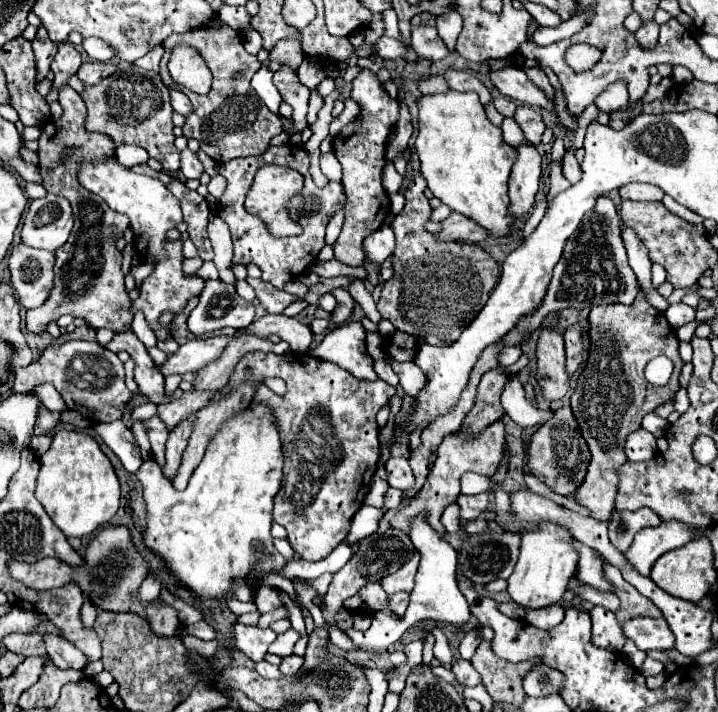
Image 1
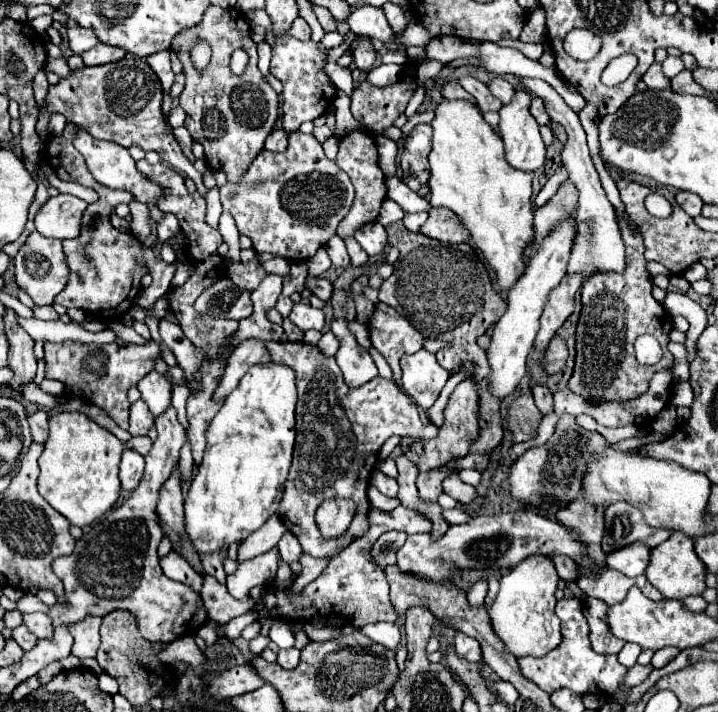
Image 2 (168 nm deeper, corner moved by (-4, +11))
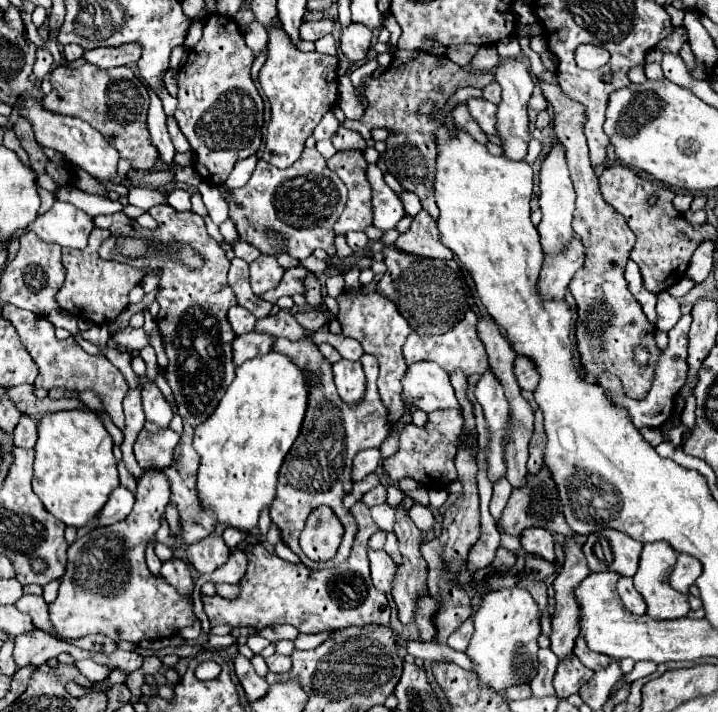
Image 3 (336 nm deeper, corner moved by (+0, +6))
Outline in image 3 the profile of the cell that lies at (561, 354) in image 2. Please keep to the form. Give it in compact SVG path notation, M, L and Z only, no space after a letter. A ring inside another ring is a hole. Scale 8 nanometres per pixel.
M517 357L513 363L513 373L523 391L533 391L537 387L537 371L531 367L527 357Z

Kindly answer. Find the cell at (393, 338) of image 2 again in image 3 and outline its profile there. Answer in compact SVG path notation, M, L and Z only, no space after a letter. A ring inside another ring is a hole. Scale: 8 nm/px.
M361 287L355 291L355 293L347 293L343 291L339 297L337 297L337 303L339 303L339 315L337 315L337 321L341 323L343 327L343 335L347 337L353 337L357 339L361 345L363 345L363 351L377 357L379 361L379 383L377 383L377 389L379 389L379 397L387 409L387 423L389 423L389 435L387 439L383 441L383 445L379 447L381 451L381 459L387 459L391 455L397 453L397 447L399 447L399 435L395 431L395 425L401 421L401 417L405 415L405 401L401 397L401 379L407 371L407 365L405 365L405 359L401 355L401 347L407 339L407 335L411 333L411 327L409 323L405 321L405 317L397 311L395 303L389 301L389 297L381 295L377 289L369 295L365 295L361 291Z

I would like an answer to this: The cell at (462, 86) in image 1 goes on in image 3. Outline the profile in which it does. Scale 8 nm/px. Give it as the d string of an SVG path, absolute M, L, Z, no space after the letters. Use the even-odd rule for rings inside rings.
M469 99L467 101L467 107L469 107L469 113L471 117L481 125L481 129L487 133L487 135L499 135L497 133L497 107L485 99Z

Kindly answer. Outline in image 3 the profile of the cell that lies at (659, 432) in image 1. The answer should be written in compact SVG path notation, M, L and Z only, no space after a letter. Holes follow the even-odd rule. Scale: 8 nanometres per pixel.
M687 313L687 315L683 315L683 317L677 321L677 325L669 331L669 345L661 351L661 357L659 357L657 365L655 365L653 387L651 387L651 391L647 393L645 399L635 401L635 399L627 397L625 391L623 391L623 387L621 387L621 381L619 381L615 375L611 375L611 373L601 373L601 375L597 377L597 383L599 383L601 387L609 389L611 397L615 397L615 401L619 401L619 403L629 411L629 415L631 415L631 419L633 419L633 425L635 425L637 429L643 429L643 427L661 427L661 425L665 425L665 423L669 421L669 417L671 417L671 413L673 413L673 407L675 407L675 397L677 397L681 385L685 385L685 377L687 377L687 333L689 333L691 321L693 321L691 315Z

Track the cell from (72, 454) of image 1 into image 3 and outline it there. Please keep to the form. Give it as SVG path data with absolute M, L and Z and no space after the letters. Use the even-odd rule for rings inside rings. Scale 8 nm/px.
M87 409L47 413L41 417L39 439L35 445L33 491L43 507L65 525L87 525L107 503L119 485L117 461L113 457L113 439L103 421Z

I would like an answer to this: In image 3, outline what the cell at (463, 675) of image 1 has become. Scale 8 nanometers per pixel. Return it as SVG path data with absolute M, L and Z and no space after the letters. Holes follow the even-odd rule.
M469 617L465 623L461 623L447 639L447 645L457 649L457 651L465 651L465 645L469 643L469 637L473 633L473 619Z

